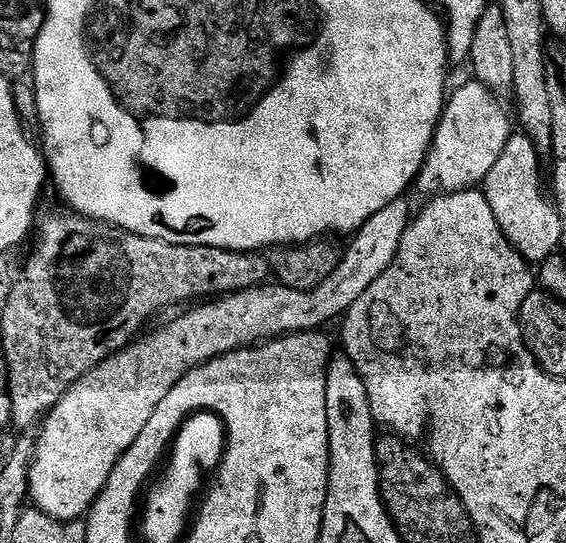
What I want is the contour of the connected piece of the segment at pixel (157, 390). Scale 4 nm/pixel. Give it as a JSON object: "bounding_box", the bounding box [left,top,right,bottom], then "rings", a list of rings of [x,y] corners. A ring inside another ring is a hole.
{"bounding_box":[29,197,412,522],"rings":[[[400,197],[388,208],[380,208],[376,216],[372,216],[358,233],[349,239],[350,247],[341,255],[336,272],[332,272],[316,288],[311,290],[293,290],[281,284],[263,284],[253,290],[242,290],[239,294],[223,297],[221,300],[212,300],[207,304],[198,304],[187,312],[183,318],[167,324],[163,330],[155,334],[147,333],[125,346],[119,354],[114,354],[106,362],[101,362],[92,368],[54,405],[53,410],[46,415],[37,431],[37,446],[34,458],[30,462],[29,497],[32,499],[33,509],[44,512],[61,522],[77,522],[89,515],[90,507],[100,496],[100,492],[108,484],[108,476],[116,468],[128,448],[144,432],[148,420],[152,420],[152,412],[160,408],[160,400],[180,384],[180,380],[188,372],[192,372],[205,362],[224,356],[233,350],[240,350],[247,346],[257,346],[275,338],[284,338],[287,334],[303,332],[318,332],[323,329],[325,322],[333,318],[341,319],[388,272],[392,260],[396,260],[400,240],[410,226],[412,209],[406,203],[405,197]]]}

